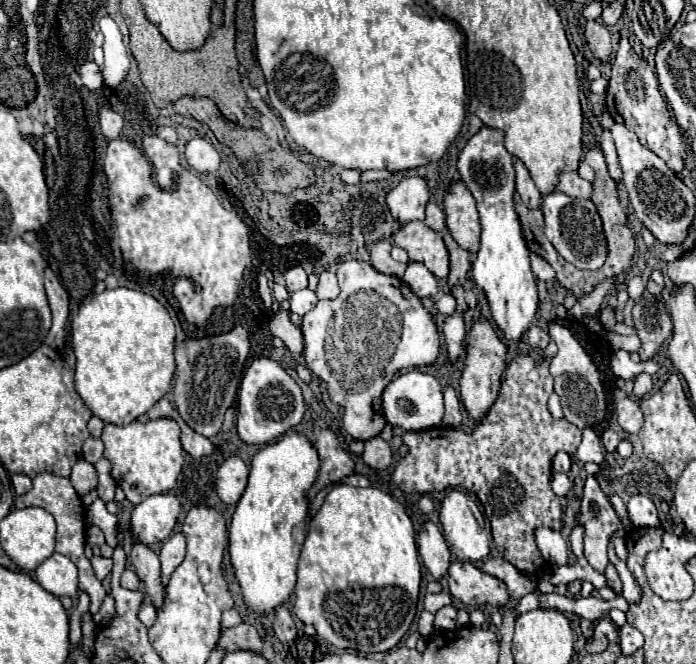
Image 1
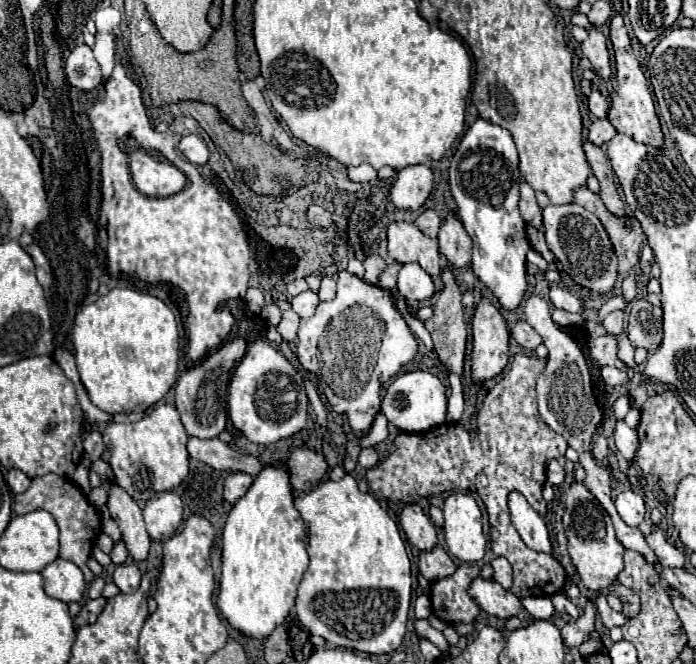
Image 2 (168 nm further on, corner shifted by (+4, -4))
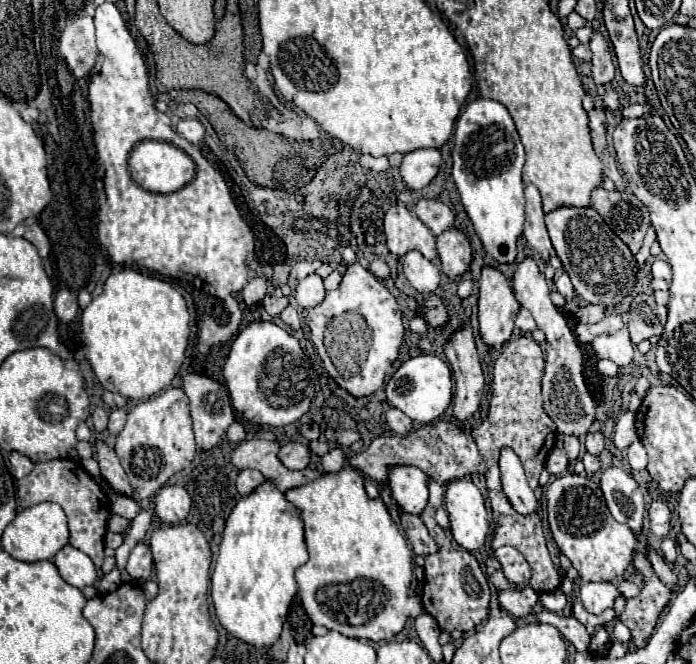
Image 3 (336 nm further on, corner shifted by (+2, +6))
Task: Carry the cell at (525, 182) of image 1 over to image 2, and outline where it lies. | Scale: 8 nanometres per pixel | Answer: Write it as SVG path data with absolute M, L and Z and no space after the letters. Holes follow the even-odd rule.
M526 182L520 184L520 214L526 224L534 228L542 228L542 210L536 204L534 190Z

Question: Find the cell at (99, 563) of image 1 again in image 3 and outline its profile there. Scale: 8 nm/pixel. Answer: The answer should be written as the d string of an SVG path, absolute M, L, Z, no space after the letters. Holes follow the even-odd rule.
M112 492L112 512L132 522L138 514L138 500L130 500L128 496L118 496L116 492Z

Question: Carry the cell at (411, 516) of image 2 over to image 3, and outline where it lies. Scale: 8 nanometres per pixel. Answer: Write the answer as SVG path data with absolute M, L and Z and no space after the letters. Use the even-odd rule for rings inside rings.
M394 466L390 470L390 488L398 506L420 516L428 504L428 476L414 466Z

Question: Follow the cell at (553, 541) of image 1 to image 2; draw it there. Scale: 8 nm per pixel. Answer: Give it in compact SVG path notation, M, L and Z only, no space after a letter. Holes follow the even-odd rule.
M520 492L508 494L508 508L510 508L510 520L512 526L518 530L522 540L538 552L552 552L552 542L548 536L548 528L540 514L528 504L528 500Z

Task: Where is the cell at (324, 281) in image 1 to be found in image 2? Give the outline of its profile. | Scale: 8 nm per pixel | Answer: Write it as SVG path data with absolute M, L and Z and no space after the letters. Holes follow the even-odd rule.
M322 278L322 286L318 292L320 300L332 300L336 296L336 280L334 278Z

